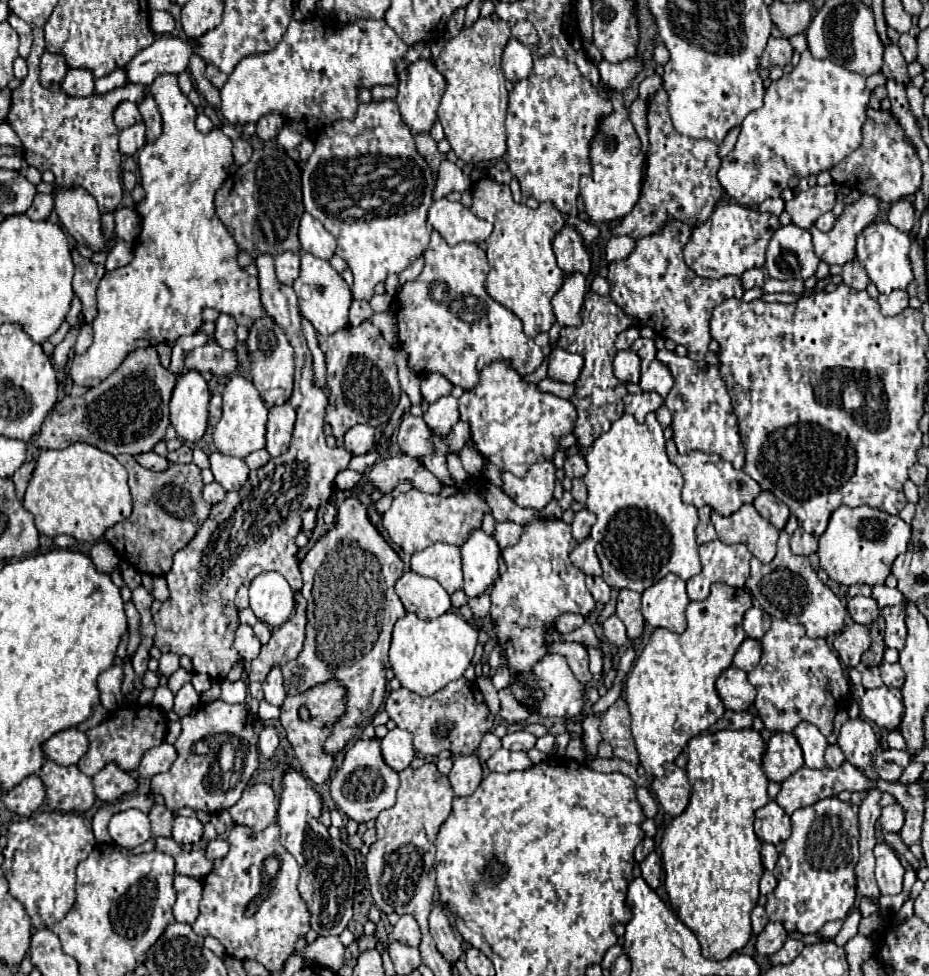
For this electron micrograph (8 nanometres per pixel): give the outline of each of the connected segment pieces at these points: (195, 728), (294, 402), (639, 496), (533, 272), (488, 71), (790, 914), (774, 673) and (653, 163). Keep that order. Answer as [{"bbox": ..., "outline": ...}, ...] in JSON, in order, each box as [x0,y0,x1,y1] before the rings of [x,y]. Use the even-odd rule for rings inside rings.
[{"bbox":[151,700,259,814],"outline":[[[215,700],[211,704],[201,706],[195,714],[181,718],[181,736],[175,742],[177,760],[165,774],[157,774],[151,780],[151,792],[161,794],[165,798],[165,806],[175,812],[177,808],[189,806],[193,810],[203,810],[207,814],[215,814],[219,810],[231,808],[241,798],[247,788],[251,776],[259,766],[257,756],[257,734],[249,722],[249,712],[245,704],[227,704],[223,700]],[[223,744],[235,744],[235,760],[241,760],[241,752],[245,756],[245,772],[221,772],[219,768],[219,748]],[[227,776],[233,776],[227,780]]]},{"bbox":[153,254,351,680],"outline":[[[259,254],[255,264],[259,270],[259,288],[261,288],[261,302],[263,308],[267,312],[267,316],[271,316],[285,332],[287,340],[291,342],[291,346],[295,348],[295,388],[293,388],[293,396],[289,398],[291,406],[297,412],[297,422],[295,422],[295,432],[293,432],[293,440],[291,446],[285,454],[269,460],[269,464],[251,470],[249,472],[249,480],[247,484],[237,490],[237,492],[229,492],[227,498],[219,504],[215,504],[211,508],[209,518],[203,522],[203,526],[199,528],[199,532],[195,534],[195,538],[181,548],[175,554],[175,562],[171,566],[171,570],[167,572],[165,580],[169,586],[169,600],[163,602],[161,610],[153,616],[155,622],[155,636],[153,636],[153,644],[161,650],[161,652],[175,652],[179,656],[189,656],[193,662],[193,672],[203,672],[207,676],[211,676],[213,680],[225,680],[231,666],[241,658],[233,646],[233,638],[235,638],[235,630],[240,625],[239,611],[234,605],[235,594],[237,588],[243,584],[249,584],[255,576],[263,574],[263,572],[279,572],[293,590],[301,590],[301,572],[299,572],[299,558],[297,558],[297,544],[295,538],[301,532],[301,512],[307,508],[317,510],[321,504],[321,498],[329,498],[333,492],[333,480],[341,470],[347,470],[349,460],[351,460],[351,452],[347,452],[345,448],[329,448],[325,444],[325,434],[323,434],[323,418],[325,418],[325,404],[327,404],[327,394],[319,388],[313,386],[313,368],[311,368],[311,352],[307,348],[307,340],[301,334],[301,314],[297,308],[297,296],[295,290],[291,286],[283,286],[277,276],[275,276],[275,258],[269,254]],[[203,586],[207,590],[207,598],[209,602],[203,606],[197,598],[197,588]]]},{"bbox":[583,412,701,592],"outline":[[[653,412],[645,424],[639,424],[633,414],[623,414],[609,432],[593,442],[585,460],[589,466],[583,478],[589,490],[585,506],[597,516],[591,538],[597,542],[603,580],[611,588],[645,592],[667,574],[689,580],[701,572],[695,534],[697,508],[681,500],[683,476],[665,454],[663,426]]]},{"bbox":[471,178,565,338],"outline":[[[481,178],[477,184],[473,184],[471,212],[477,218],[485,218],[493,224],[493,234],[485,240],[491,266],[485,282],[489,296],[523,322],[529,338],[535,338],[539,332],[547,332],[555,324],[551,298],[565,280],[565,274],[557,266],[551,250],[553,236],[565,226],[563,216],[549,202],[543,202],[537,210],[513,202],[509,186],[497,184],[491,178]]]},{"bbox":[435,18,511,164],"outline":[[[479,18],[471,28],[463,28],[459,36],[449,40],[435,60],[437,70],[447,80],[447,90],[439,106],[439,122],[453,152],[465,164],[499,160],[505,154],[505,110],[507,90],[501,70],[501,54],[511,38],[507,22]]]},{"bbox":[765,798,859,934],"outline":[[[823,798],[819,800],[817,804],[813,806],[807,806],[807,808],[799,808],[793,812],[791,816],[791,826],[793,826],[793,832],[787,840],[783,840],[779,846],[777,846],[777,852],[779,852],[779,860],[777,860],[777,866],[773,870],[773,876],[777,878],[777,888],[773,892],[767,894],[767,904],[765,904],[765,910],[767,910],[767,916],[771,922],[779,922],[785,926],[787,932],[799,932],[799,934],[815,934],[823,924],[831,922],[831,920],[843,920],[847,916],[847,912],[853,908],[853,902],[855,902],[855,864],[859,860],[859,822],[857,822],[857,814],[853,812],[851,804],[849,802],[841,802],[839,798]]]},{"bbox":[749,620,849,736],"outline":[[[773,620],[771,630],[761,638],[763,656],[755,670],[749,672],[749,682],[757,690],[755,708],[765,728],[771,732],[793,732],[793,728],[805,720],[815,724],[825,736],[833,730],[833,716],[849,698],[849,684],[845,680],[843,668],[837,654],[827,646],[823,638],[809,638],[801,624],[791,624],[787,620]]]},{"bbox":[613,90,723,240],"outline":[[[659,90],[649,100],[649,158],[647,158],[647,180],[643,182],[643,194],[639,204],[623,222],[613,230],[613,236],[631,236],[635,240],[655,234],[661,226],[675,218],[687,224],[701,224],[713,212],[717,200],[723,194],[721,184],[717,182],[717,168],[721,160],[717,158],[717,146],[709,140],[691,140],[675,132],[669,112],[665,90]]]}]

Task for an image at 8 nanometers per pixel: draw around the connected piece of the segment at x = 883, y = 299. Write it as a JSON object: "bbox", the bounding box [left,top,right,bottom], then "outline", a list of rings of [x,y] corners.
{"bbox":[879,290,909,316],"outline":[[[895,290],[891,294],[879,294],[879,306],[885,316],[895,316],[909,306],[909,296],[905,290]]]}

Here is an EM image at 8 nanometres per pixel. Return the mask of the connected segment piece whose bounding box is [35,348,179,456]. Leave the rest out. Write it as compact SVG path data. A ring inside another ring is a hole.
M137 348L99 386L83 396L65 396L45 418L37 448L63 450L75 442L87 442L113 456L151 452L165 438L169 426L169 400L179 374L163 368L155 348Z

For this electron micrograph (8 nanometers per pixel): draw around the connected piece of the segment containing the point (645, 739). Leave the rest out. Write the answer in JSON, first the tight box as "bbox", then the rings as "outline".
{"bbox":[625,584,751,776],"outline":[[[713,584],[711,594],[705,600],[691,602],[687,606],[687,630],[683,634],[673,634],[665,628],[657,628],[649,644],[637,656],[633,670],[629,672],[625,682],[625,700],[631,714],[631,732],[637,744],[639,762],[651,776],[663,776],[663,766],[673,762],[693,736],[705,732],[723,716],[725,706],[715,690],[715,680],[725,668],[731,666],[737,648],[745,640],[745,630],[741,620],[745,610],[749,608],[751,608],[751,598],[743,588]]]}

